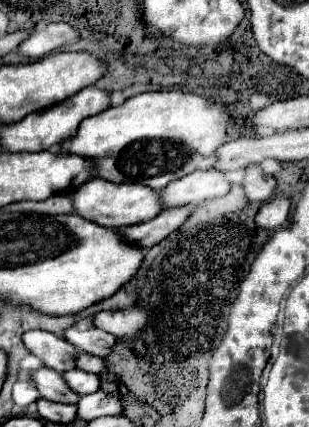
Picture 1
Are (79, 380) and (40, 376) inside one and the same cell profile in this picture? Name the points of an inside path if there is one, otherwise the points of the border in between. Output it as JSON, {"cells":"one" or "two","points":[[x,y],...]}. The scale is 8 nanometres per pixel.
{"cells":"two","points":[[62,374],[65,383],[67,383],[67,385],[80,396]]}

